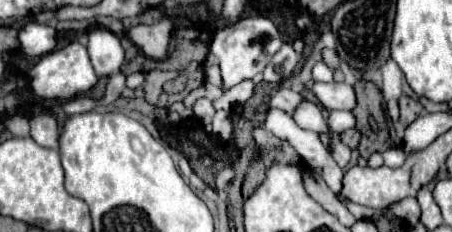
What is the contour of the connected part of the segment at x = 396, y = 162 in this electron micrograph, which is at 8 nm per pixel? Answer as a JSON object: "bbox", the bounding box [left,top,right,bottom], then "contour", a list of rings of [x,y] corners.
{"bbox":[383,147,405,168],"contour":[[[392,147],[391,150],[385,150],[383,152],[383,158],[385,158],[385,166],[389,168],[399,168],[403,162],[405,162],[405,152],[400,147]]]}

